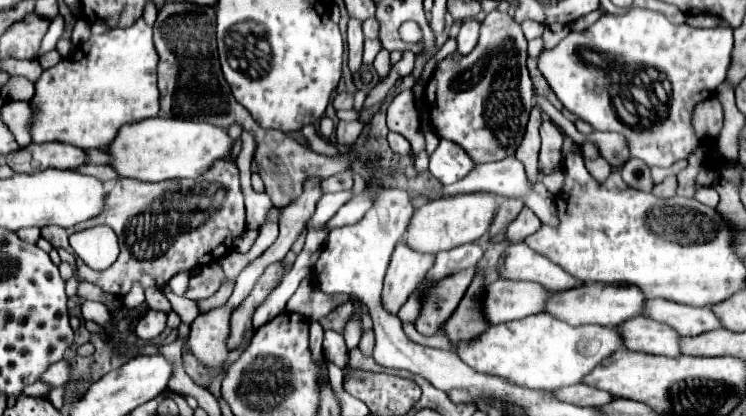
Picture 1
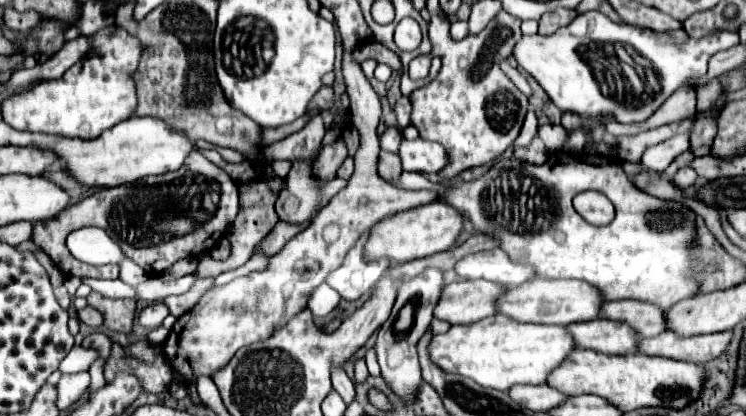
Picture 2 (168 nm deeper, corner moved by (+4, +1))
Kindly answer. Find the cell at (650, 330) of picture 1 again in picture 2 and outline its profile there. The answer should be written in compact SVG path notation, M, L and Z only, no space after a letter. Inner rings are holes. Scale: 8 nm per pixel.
M594 318L590 322L572 322L566 326L574 344L580 348L596 350L600 354L634 354L638 334L624 322L608 318Z

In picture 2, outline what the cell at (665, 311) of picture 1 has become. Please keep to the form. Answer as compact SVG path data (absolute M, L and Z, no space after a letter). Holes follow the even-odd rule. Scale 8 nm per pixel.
M606 300L606 306L602 306L602 316L608 320L626 322L634 330L638 330L642 338L658 336L660 332L666 330L664 308L642 300L616 300L616 302Z

